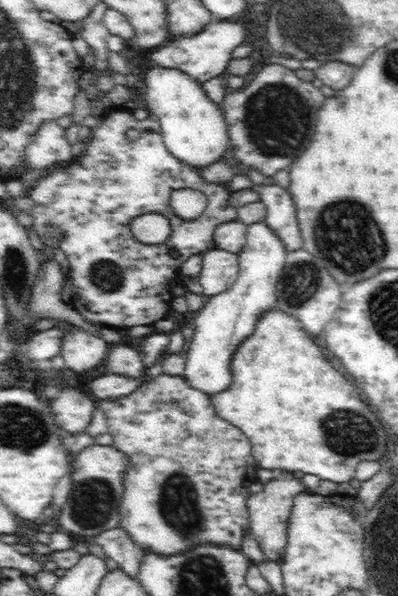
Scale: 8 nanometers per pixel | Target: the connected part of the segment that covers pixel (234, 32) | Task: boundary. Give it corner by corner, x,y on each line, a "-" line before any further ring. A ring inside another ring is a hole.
233,18
213,19
203,28
201,33
170,41
166,44
167,47
153,53
153,59
161,66
175,67
185,71
198,83
203,84
205,81
217,78
226,72
228,61
231,59
231,52
243,44
245,37
247,37
247,27
243,21
233,21

